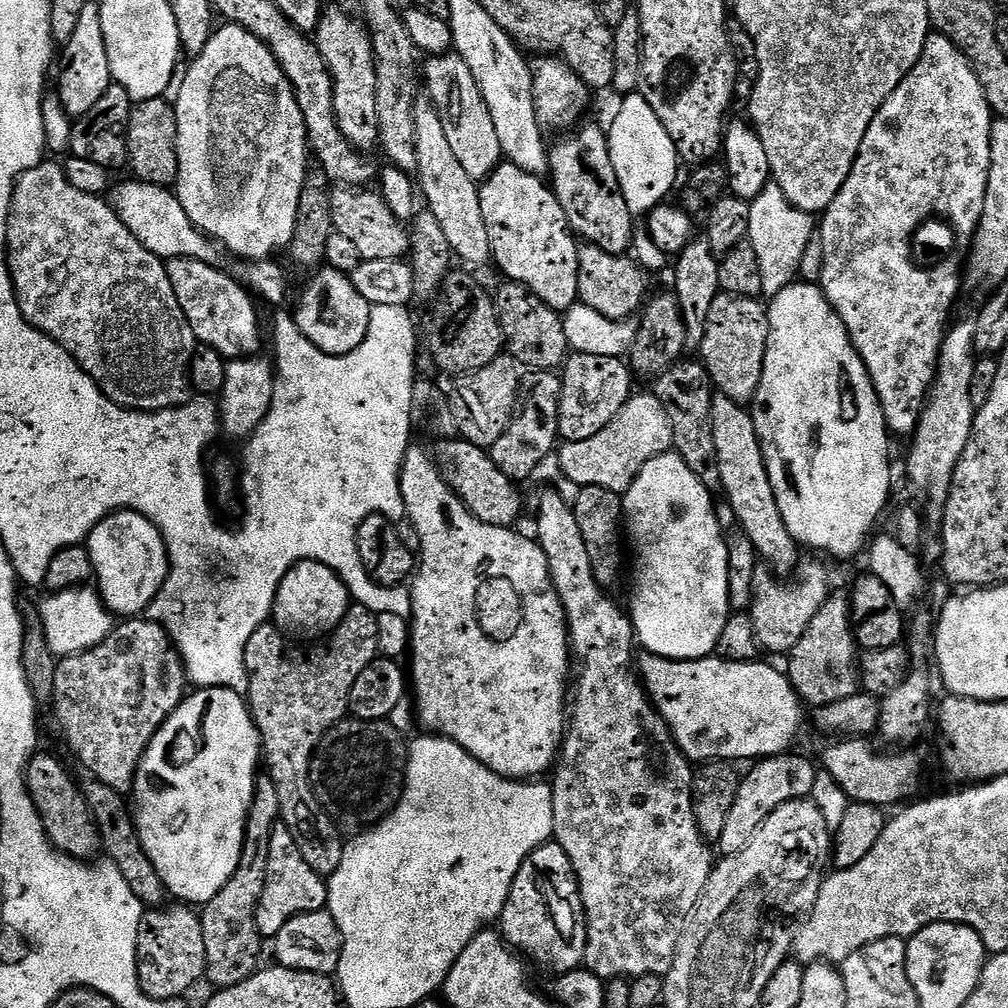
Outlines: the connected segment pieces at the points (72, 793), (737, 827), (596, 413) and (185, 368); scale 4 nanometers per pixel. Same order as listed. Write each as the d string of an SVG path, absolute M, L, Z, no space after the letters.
M43 750L37 751L29 759L26 779L28 792L32 795L36 809L40 811L40 819L47 825L48 839L55 847L72 854L75 853L76 843L83 836L95 837L97 835L96 821L92 819L92 812L84 800L81 785L72 781L71 774L64 769L64 764L58 757L51 756Z
M781 754L771 758L764 758L755 765L756 768L747 777L746 775L740 781L740 789L734 798L734 806L730 806L730 814L724 818L722 826L722 834L718 841L718 847L721 848L721 853L724 856L734 856L740 852L750 842L750 838L762 826L762 822L769 816L774 809L782 806L791 800L803 800L811 797L812 787L818 775L818 768L808 760L803 760L800 756L792 756L793 754Z
M581 352L569 357L568 365L562 371L560 409L556 419L559 439L564 442L594 438L598 430L602 430L616 417L618 410L622 410L622 406L634 392L633 373L621 357Z
M42 162L36 168L23 172L16 181L16 187L12 193L12 213L8 215L8 266L12 274L12 282L16 286L20 313L33 328L40 329L45 336L50 336L56 343L63 344L66 351L75 358L81 369L90 377L91 383L104 391L112 399L113 405L131 408L133 412L161 412L167 408L182 407L190 400L188 396L190 369L192 361L198 355L198 341L168 277L167 263L155 256L138 240L136 233L125 224L124 217L112 207L107 199L101 198L94 192L78 190L78 186L69 182L63 163L48 163Z

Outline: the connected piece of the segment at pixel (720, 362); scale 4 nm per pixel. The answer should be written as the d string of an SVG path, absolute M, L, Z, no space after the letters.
M717 294L708 310L703 340L698 351L713 387L739 405L749 405L756 396L764 369L768 345L769 320L767 307L759 299Z

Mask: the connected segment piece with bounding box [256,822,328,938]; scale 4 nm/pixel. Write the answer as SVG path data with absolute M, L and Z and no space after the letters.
M277 822L270 838L270 858L268 876L264 880L264 889L256 907L256 921L261 937L274 938L290 922L290 918L304 912L323 912L328 907L328 889L320 873L315 872L302 854L298 836L284 825Z

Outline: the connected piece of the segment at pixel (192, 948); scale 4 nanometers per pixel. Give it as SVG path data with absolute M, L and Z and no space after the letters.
M176 906L180 908L164 908L152 910L145 915L140 923L140 937L138 938L138 950L136 951L136 975L139 983L144 983L144 992L153 996L156 1000L172 1000L175 996L183 994L187 988L195 986L199 980L206 976L208 963L206 962L206 942L202 934L200 916L191 907Z

